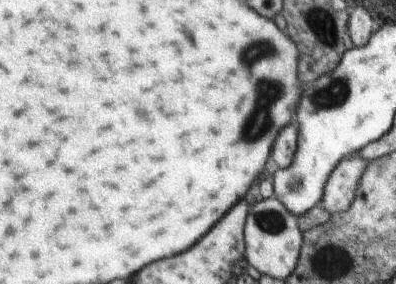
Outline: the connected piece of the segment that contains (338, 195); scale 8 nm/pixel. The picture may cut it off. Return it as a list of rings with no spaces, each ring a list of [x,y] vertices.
[[[356,153],[340,162],[326,183],[319,207],[323,207],[331,216],[345,211],[353,203],[358,183],[369,162]]]

